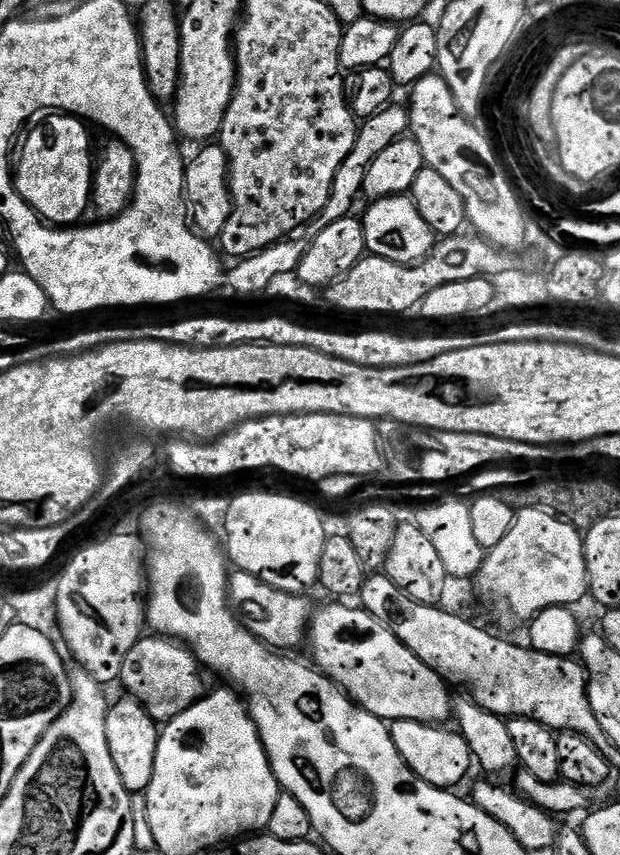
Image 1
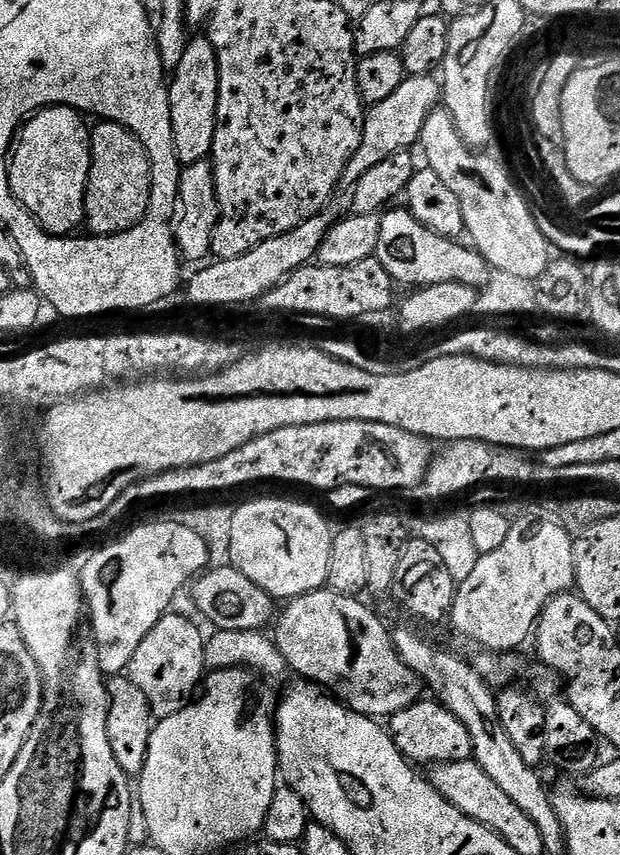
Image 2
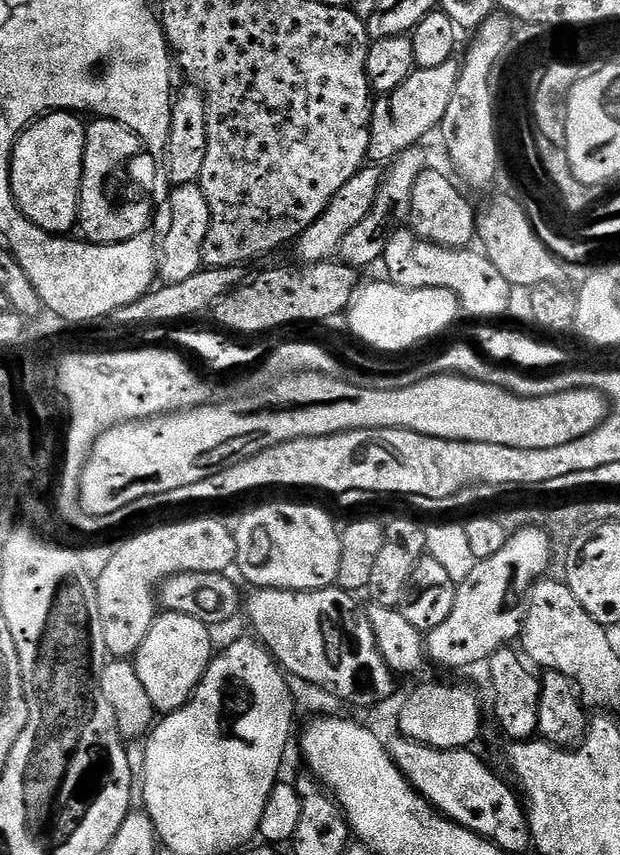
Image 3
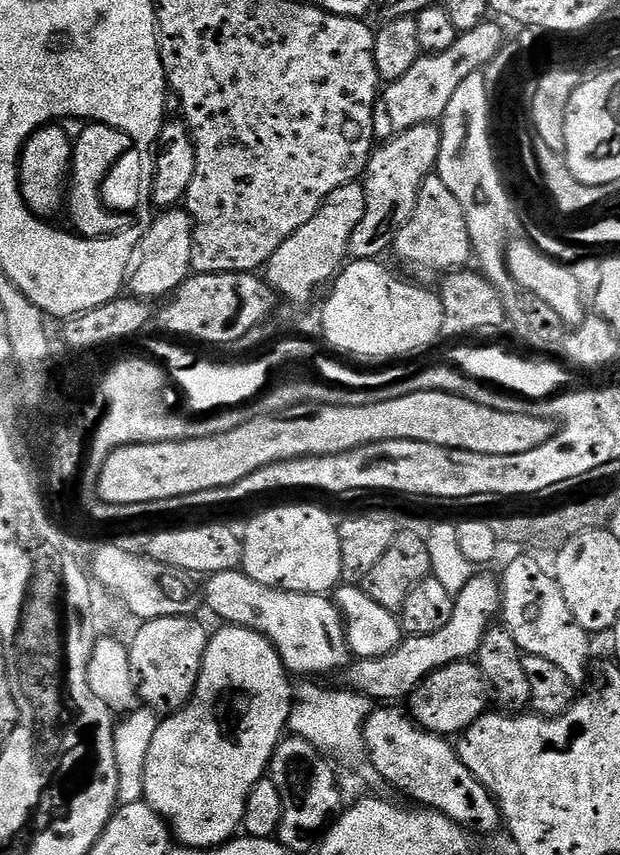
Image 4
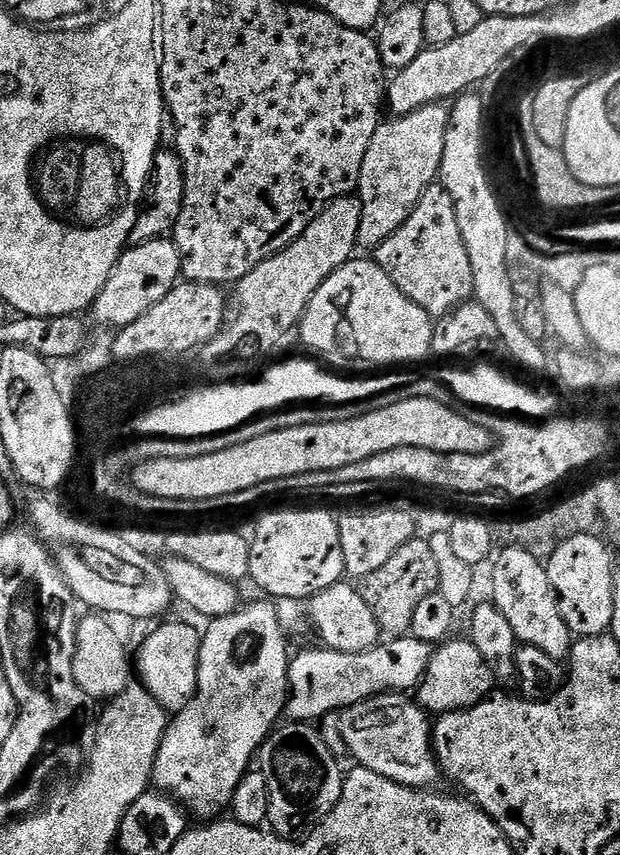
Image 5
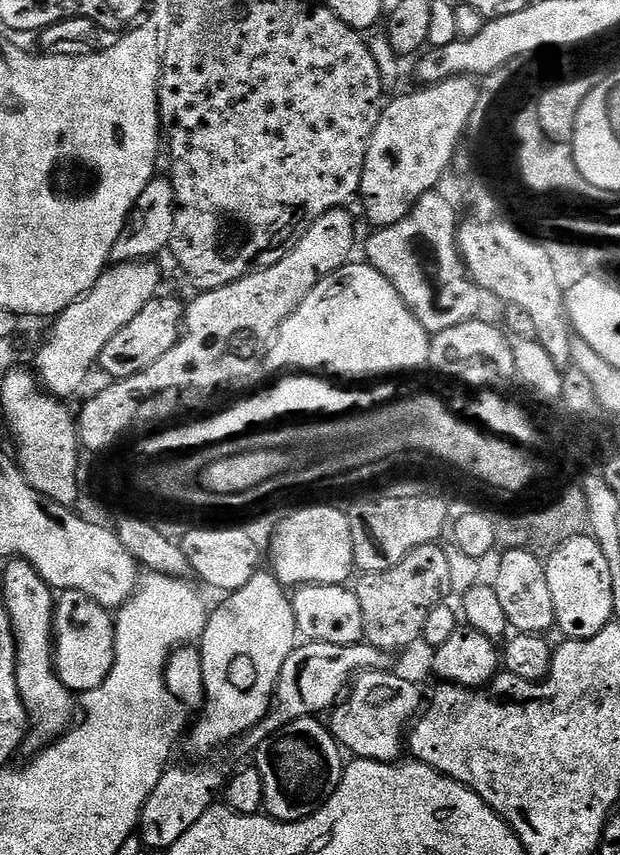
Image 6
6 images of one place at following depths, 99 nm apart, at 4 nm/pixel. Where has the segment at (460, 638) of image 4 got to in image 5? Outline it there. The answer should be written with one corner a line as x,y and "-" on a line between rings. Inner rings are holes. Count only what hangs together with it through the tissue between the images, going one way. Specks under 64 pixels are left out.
408,634
385,639
365,652
315,647
297,656
295,653
288,666
288,703
284,706
284,716
292,722
317,722
327,712
352,708
359,700
368,702
385,694
411,693
419,689
434,651
433,645

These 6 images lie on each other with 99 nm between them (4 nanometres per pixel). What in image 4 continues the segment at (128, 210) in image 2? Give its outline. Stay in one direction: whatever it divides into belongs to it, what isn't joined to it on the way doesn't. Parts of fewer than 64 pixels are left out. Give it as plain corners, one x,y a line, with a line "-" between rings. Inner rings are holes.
103,122
87,123
85,128
77,136
73,145
70,183
66,204
70,206
70,220
73,224
73,231
84,236
87,240
99,240
102,237
116,235
119,232
127,231
132,220
129,213
111,212
103,204
101,199
101,186
105,176
112,166
126,151
133,149
132,139
124,131

